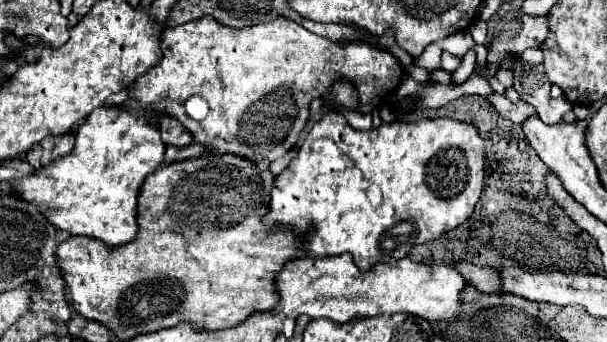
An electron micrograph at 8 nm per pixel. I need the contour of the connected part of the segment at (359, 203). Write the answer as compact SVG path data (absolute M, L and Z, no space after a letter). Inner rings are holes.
M337 110L327 112L319 122L315 122L315 126L311 128L311 132L307 134L307 138L303 140L301 148L299 148L299 156L275 178L273 190L271 190L271 202L269 202L269 212L265 216L265 224L273 226L273 224L285 224L289 228L293 228L301 238L303 238L303 250L309 256L335 256L335 254L343 254L349 252L355 260L355 264L361 268L361 272L369 270L375 262L385 262L389 258L403 258L409 254L409 250L417 244L429 242L439 238L441 234L457 228L459 224L463 224L475 210L477 200L481 198L483 192L483 176L485 176L485 142L479 136L479 130L473 124L461 122L461 120L453 120L453 118L433 118L433 120L419 120L419 122L403 122L403 120L395 120L389 124L381 124L379 128L371 128L371 130L355 130L347 124L345 116ZM309 226L315 228L313 234L307 234Z

